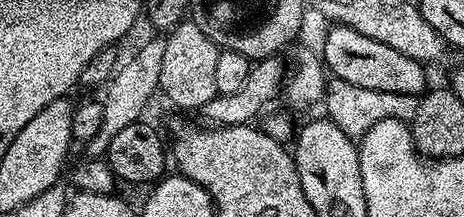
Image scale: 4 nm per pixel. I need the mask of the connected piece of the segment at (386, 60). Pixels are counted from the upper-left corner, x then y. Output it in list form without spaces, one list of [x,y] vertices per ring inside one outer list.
[[[333,25],[324,40],[322,57],[325,67],[337,78],[354,84],[355,87],[370,88],[371,91],[394,92],[395,94],[421,95],[426,89],[425,65],[402,55],[381,41],[372,40],[349,26]]]

